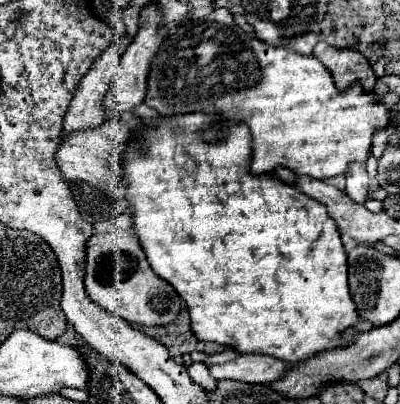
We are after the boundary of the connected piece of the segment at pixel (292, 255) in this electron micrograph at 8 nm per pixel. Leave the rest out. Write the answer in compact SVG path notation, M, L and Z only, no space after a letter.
M192 113L192 115L180 115L170 117L160 123L160 127L150 129L146 137L138 137L130 141L126 149L126 161L124 161L124 175L128 179L128 199L132 209L132 221L134 221L134 233L138 235L144 253L148 257L148 263L156 271L158 277L166 279L178 295L186 301L190 311L190 329L200 341L214 341L226 347L232 347L236 353L264 353L272 355L276 359L282 359L286 363L298 363L308 357L314 357L318 353L346 347L350 343L344 333L360 323L360 315L356 311L356 303L348 289L348 255L344 251L344 245L340 241L340 233L336 227L336 221L328 215L326 207L312 197L300 193L296 187L290 187L276 177L270 175L252 175L248 171L250 167L250 133L244 123L230 127L226 139L218 143L204 143L202 133L206 127L212 127L212 115L206 113Z

